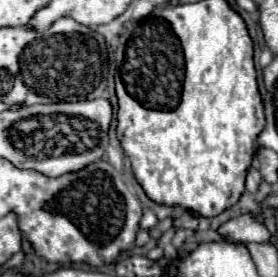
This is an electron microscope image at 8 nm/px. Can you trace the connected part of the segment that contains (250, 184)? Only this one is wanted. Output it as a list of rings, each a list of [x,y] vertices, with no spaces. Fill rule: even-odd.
[[[249,167],[249,171],[247,171],[247,179],[245,179],[245,189],[247,189],[249,193],[255,193],[257,187],[259,187],[259,183],[261,183],[261,175],[259,175],[259,171],[257,171],[255,167]]]

